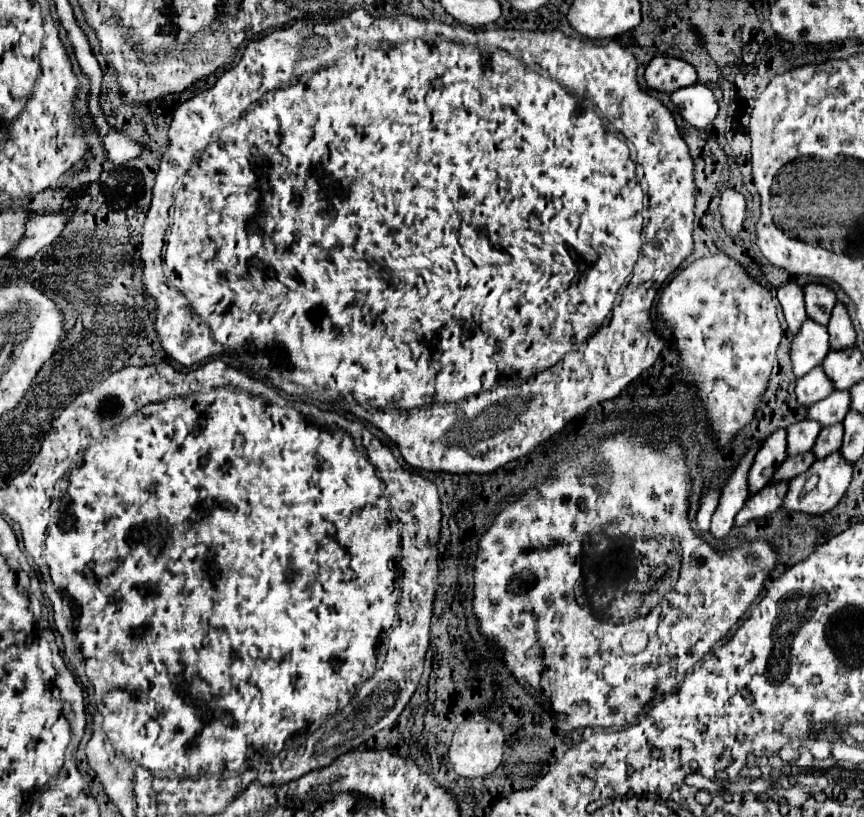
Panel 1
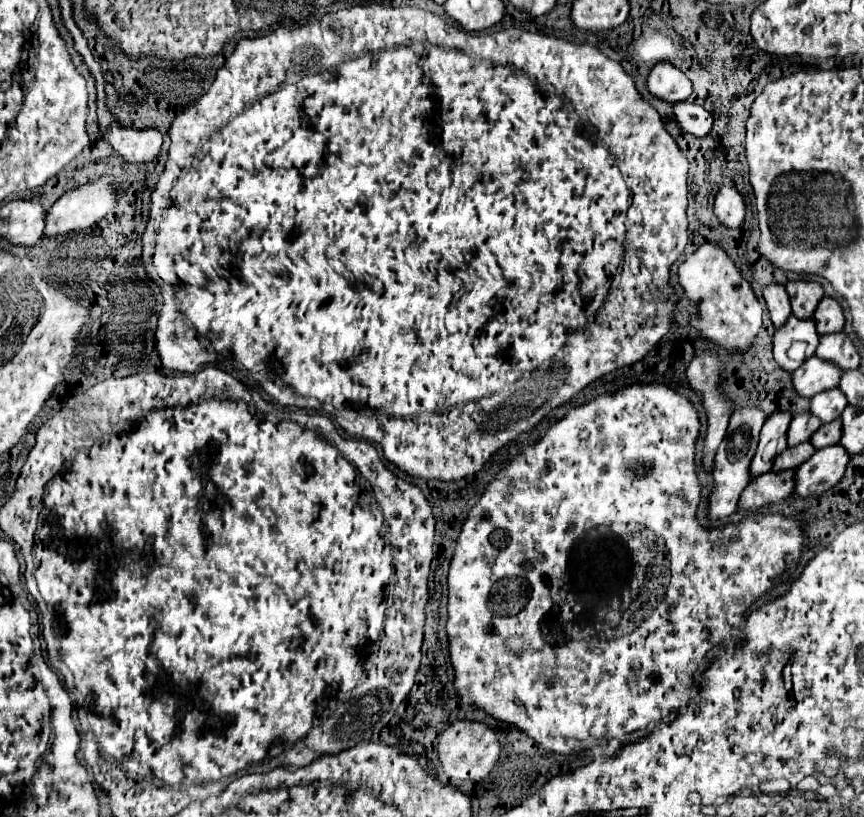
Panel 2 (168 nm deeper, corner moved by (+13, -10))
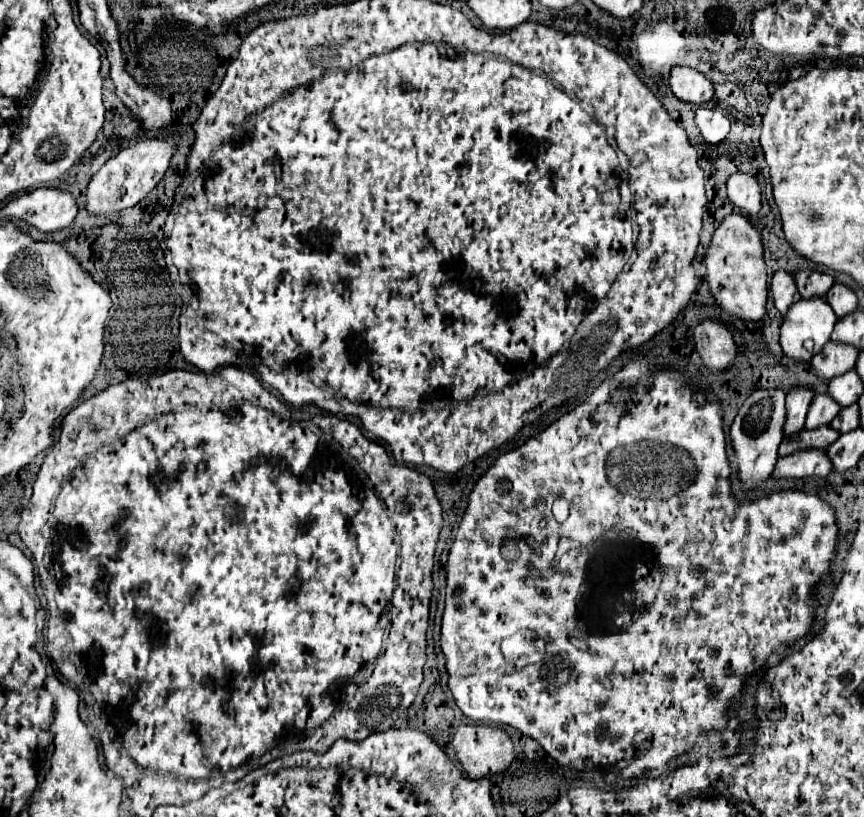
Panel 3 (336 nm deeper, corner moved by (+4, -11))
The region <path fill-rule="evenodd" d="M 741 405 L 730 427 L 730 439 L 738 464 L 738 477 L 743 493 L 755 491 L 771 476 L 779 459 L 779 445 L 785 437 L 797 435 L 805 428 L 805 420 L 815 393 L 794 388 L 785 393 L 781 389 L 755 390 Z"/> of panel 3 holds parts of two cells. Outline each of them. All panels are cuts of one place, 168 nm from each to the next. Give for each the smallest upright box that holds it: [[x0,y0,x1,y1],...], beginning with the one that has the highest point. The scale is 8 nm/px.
[[783,388,815,438],[730,389,785,493]]

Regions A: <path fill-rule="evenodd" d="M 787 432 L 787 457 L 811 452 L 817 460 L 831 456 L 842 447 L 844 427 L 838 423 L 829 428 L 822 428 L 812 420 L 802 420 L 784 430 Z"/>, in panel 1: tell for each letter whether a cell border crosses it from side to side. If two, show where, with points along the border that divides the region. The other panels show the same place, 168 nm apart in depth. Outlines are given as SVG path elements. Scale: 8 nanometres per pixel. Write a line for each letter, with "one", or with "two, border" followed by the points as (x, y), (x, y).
A: two, border (822, 428), (815, 438), (811, 447), (812, 450)

